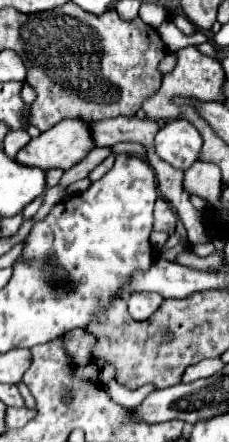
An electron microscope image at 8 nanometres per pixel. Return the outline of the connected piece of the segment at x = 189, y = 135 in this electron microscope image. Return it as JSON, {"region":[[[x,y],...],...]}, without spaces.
{"region":[[[170,120],[156,134],[156,152],[178,170],[188,170],[202,148],[200,132],[188,120]]]}

